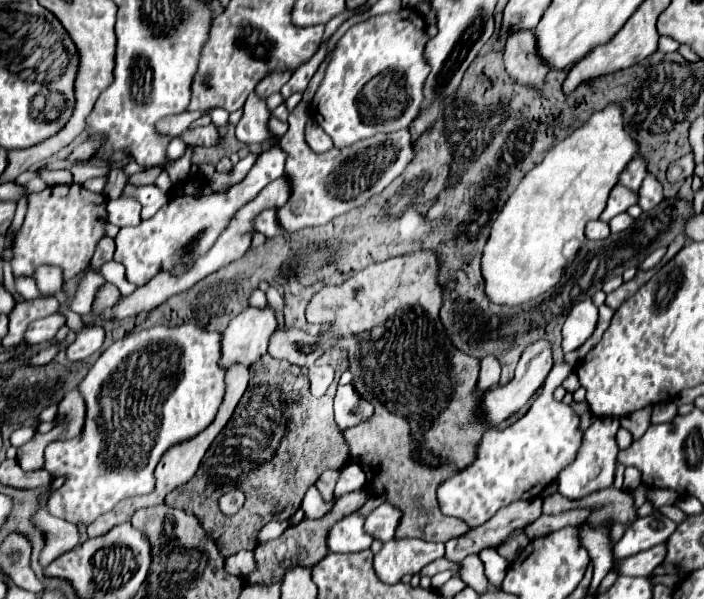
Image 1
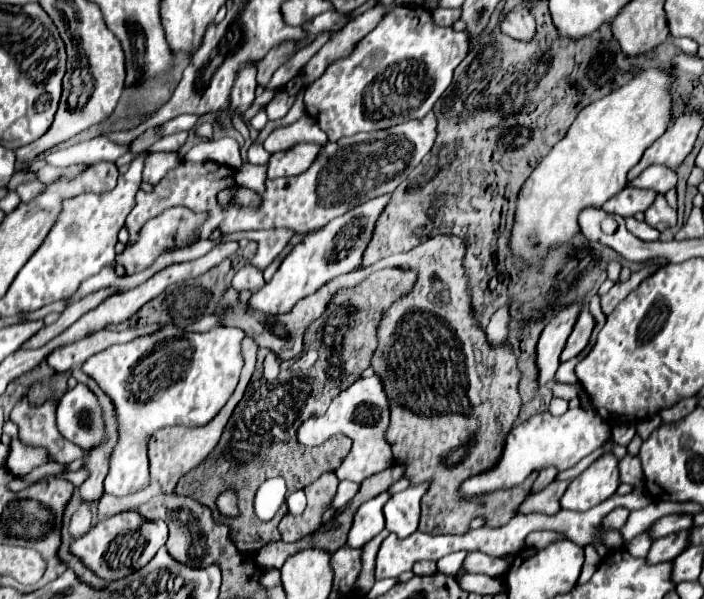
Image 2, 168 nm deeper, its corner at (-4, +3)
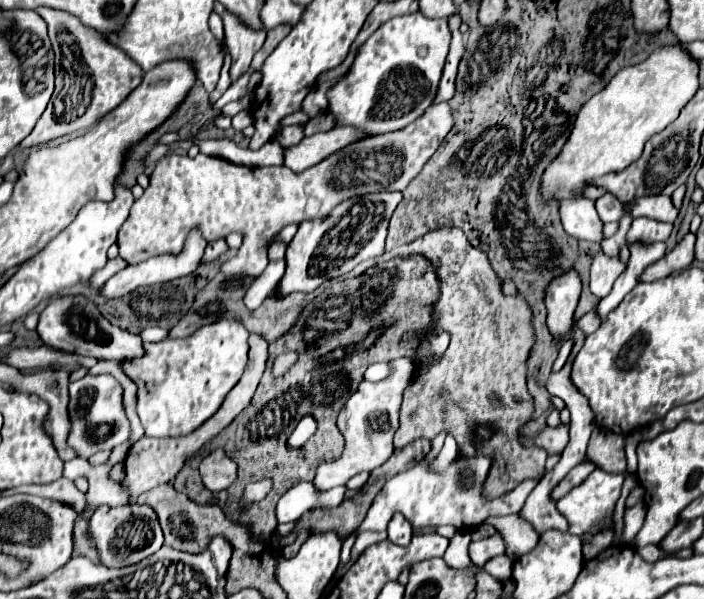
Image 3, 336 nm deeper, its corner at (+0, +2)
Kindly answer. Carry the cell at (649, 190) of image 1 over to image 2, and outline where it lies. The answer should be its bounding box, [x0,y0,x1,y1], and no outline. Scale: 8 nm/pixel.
[646,193,676,231]

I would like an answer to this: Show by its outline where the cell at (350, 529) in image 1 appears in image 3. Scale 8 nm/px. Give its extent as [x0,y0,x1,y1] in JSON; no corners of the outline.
[360,456,538,530]

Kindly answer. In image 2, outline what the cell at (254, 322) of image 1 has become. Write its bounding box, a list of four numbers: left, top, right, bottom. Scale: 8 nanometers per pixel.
[248,195,388,315]

